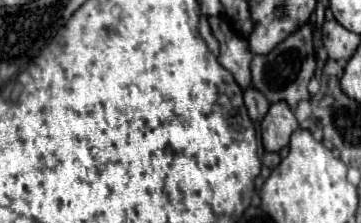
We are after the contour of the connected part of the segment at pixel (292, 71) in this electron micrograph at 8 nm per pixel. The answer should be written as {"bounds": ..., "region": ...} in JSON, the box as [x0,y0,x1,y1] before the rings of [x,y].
{"bounds":[251,23,317,109],"region":[[[307,23],[303,29],[297,29],[281,41],[271,53],[267,55],[255,55],[251,61],[251,75],[253,75],[253,85],[269,99],[269,103],[277,101],[287,101],[291,109],[297,107],[299,101],[309,99],[307,83],[315,75],[317,61],[315,61],[315,47],[313,47],[313,25]]]}

